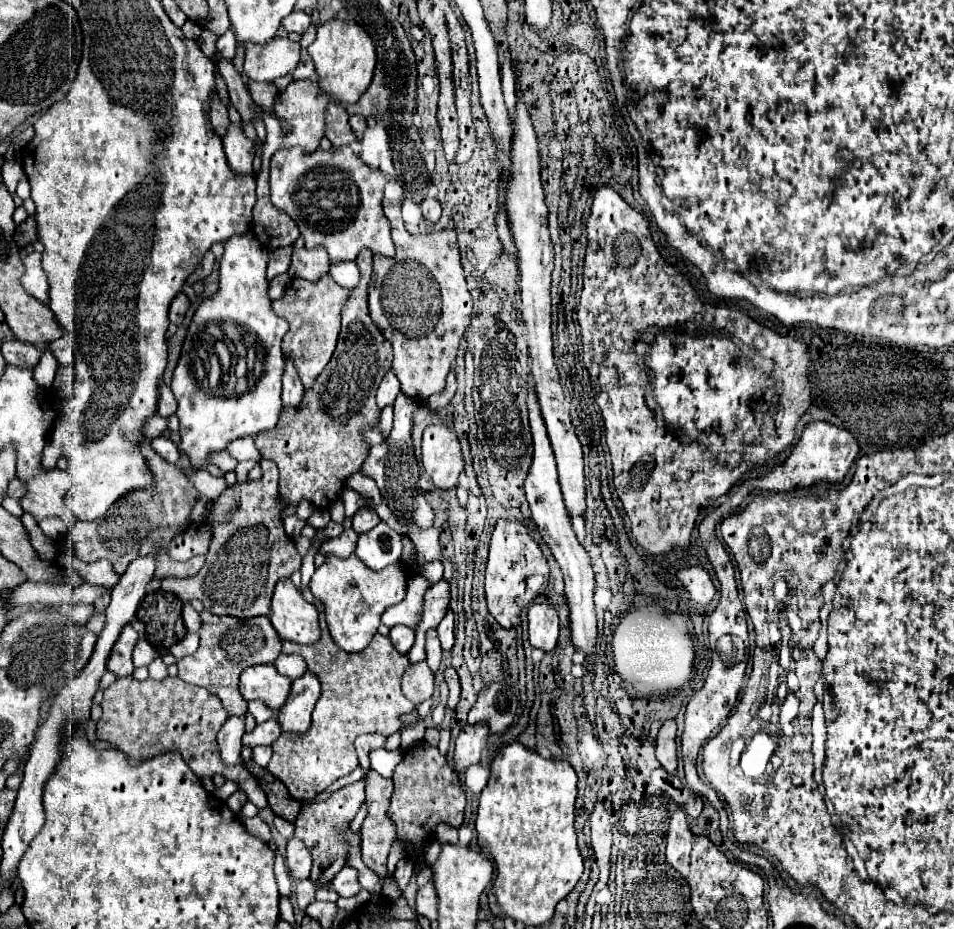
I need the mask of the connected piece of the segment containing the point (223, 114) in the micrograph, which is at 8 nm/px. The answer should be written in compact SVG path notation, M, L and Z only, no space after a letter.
M214 97L212 107L210 107L210 123L212 123L214 131L216 131L220 137L226 137L226 131L228 131L228 127L230 127L230 119L228 119L228 109L220 103L218 97Z

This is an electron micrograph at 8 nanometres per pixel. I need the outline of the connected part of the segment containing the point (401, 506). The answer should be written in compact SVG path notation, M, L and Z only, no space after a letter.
M398 395L396 403L394 403L394 427L388 435L388 439L384 441L384 445L372 447L368 459L364 461L362 473L370 475L382 493L382 501L396 513L398 521L406 523L406 521L414 521L418 527L428 529L434 525L434 511L430 507L430 503L424 497L424 491L418 485L418 477L420 477L420 467L418 461L414 457L414 447L412 447L412 439L410 439L410 431L412 431L412 411L418 407L418 403L412 403L412 399L408 399L406 395Z

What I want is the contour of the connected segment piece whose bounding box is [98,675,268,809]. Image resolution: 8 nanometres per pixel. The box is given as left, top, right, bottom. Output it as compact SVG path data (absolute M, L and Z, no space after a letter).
M168 675L162 681L136 681L132 677L118 677L108 689L104 689L98 739L110 741L116 749L124 751L130 763L140 763L148 757L178 751L198 777L212 777L222 773L226 779L232 779L242 787L242 791L248 795L248 801L260 809L266 809L266 793L254 779L248 779L246 767L224 767L224 763L220 763L220 755L216 755L216 731L226 719L228 713L216 695L204 687L186 683L180 677Z

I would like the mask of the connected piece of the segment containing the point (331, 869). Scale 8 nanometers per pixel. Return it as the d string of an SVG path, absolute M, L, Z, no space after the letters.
M364 777L358 783L346 785L338 791L334 791L328 799L312 803L310 807L304 807L296 819L296 837L300 841L306 843L306 847L312 853L314 865L312 865L312 875L310 881L320 887L326 885L334 879L334 875L344 867L344 837L334 833L334 827L348 827L348 821L354 819L354 815L358 813L362 801L364 801Z

